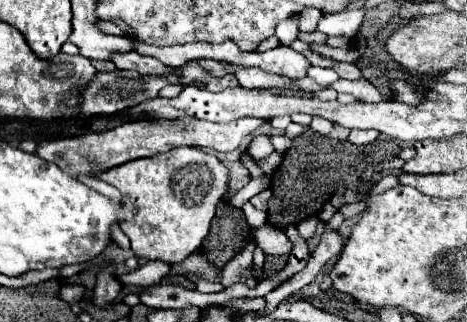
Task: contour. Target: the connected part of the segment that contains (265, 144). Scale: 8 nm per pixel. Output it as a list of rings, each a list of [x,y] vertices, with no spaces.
[[[255,136],[251,140],[251,148],[249,148],[251,156],[257,160],[257,162],[263,162],[271,152],[273,152],[273,146],[269,142],[269,136]]]

